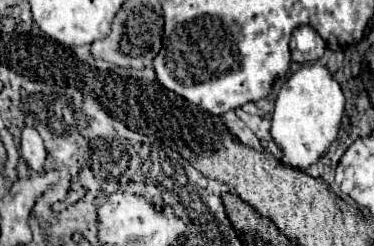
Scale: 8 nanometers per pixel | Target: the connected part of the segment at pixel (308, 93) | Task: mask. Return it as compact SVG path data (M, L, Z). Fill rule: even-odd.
M313 63L301 67L289 77L275 99L275 111L271 117L271 137L283 151L281 165L293 169L307 169L317 163L319 157L337 139L345 97L341 85L333 79L327 67Z

